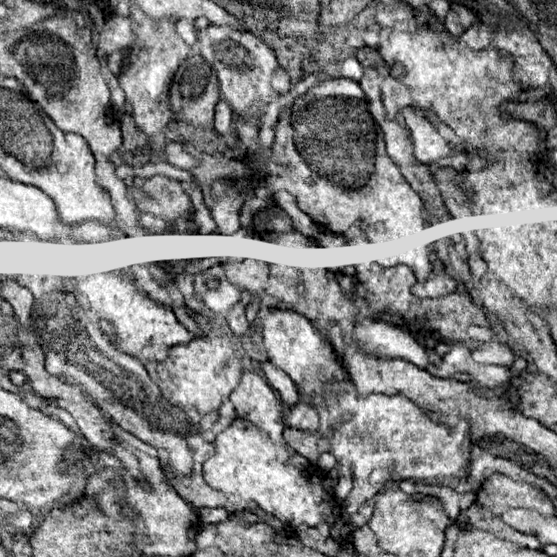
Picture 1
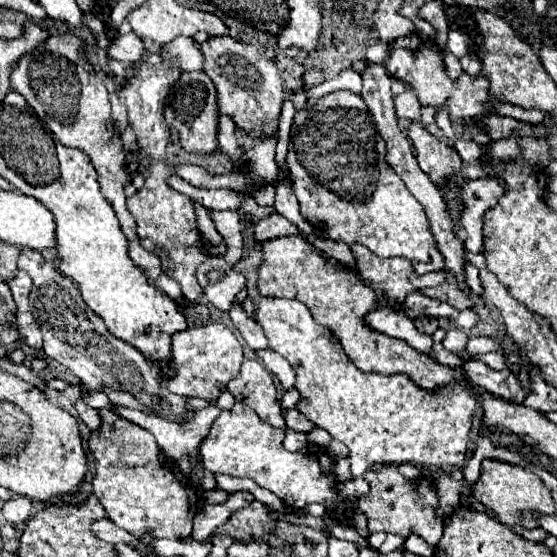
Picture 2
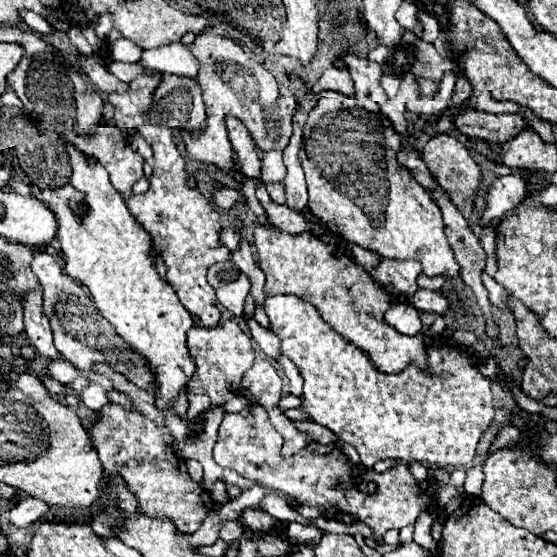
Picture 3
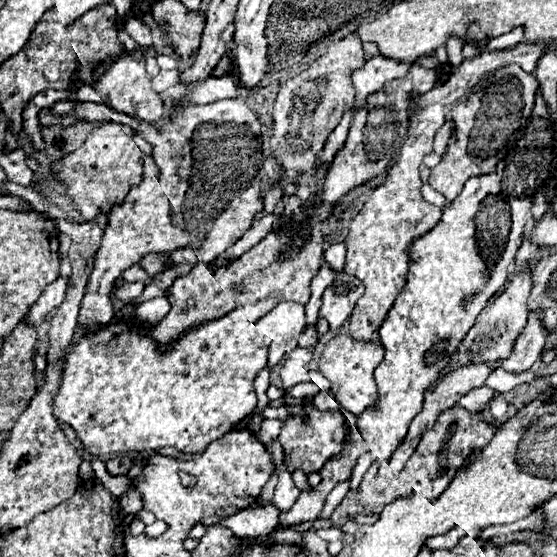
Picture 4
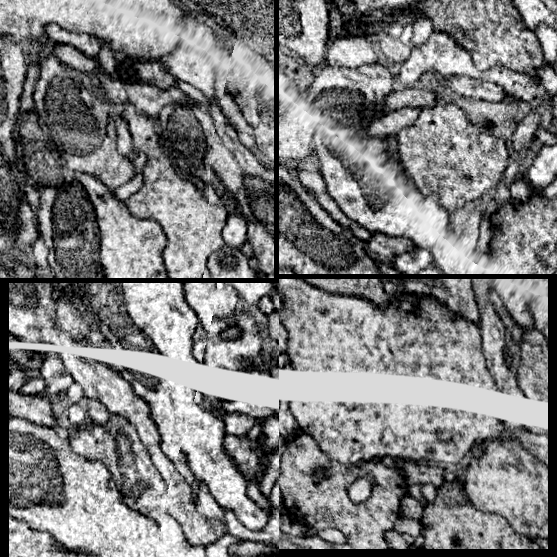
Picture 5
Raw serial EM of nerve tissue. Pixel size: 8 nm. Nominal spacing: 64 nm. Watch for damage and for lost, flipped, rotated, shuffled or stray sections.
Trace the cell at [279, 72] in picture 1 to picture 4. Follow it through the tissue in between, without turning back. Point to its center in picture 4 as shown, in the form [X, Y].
[273, 200]

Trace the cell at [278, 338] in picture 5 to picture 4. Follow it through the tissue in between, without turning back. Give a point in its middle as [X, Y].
[308, 338]

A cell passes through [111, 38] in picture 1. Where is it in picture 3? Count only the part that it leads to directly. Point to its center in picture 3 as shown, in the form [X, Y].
[122, 51]

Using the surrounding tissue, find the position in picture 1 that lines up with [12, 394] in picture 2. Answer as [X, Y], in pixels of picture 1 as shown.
[14, 412]

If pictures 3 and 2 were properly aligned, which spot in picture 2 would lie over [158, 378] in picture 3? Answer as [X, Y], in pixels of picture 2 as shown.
[149, 379]

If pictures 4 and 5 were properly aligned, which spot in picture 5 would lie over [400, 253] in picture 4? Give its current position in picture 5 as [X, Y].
[163, 243]

